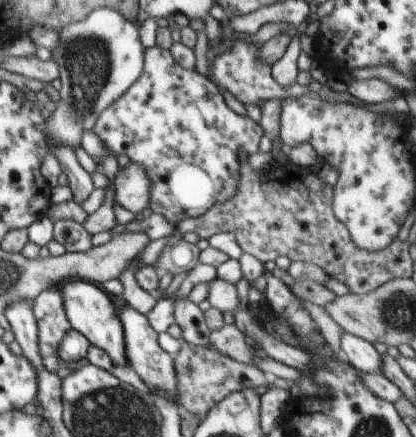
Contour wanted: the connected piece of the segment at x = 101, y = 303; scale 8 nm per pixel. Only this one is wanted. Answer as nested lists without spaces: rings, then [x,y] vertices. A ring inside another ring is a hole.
[[[86,280],[65,282],[57,289],[63,296],[63,306],[70,326],[83,334],[89,340],[90,345],[103,350],[111,358],[114,368],[129,366],[127,352],[125,352],[124,329],[121,320],[119,320],[119,315],[115,312],[115,306],[107,296],[106,291],[100,285]]]

